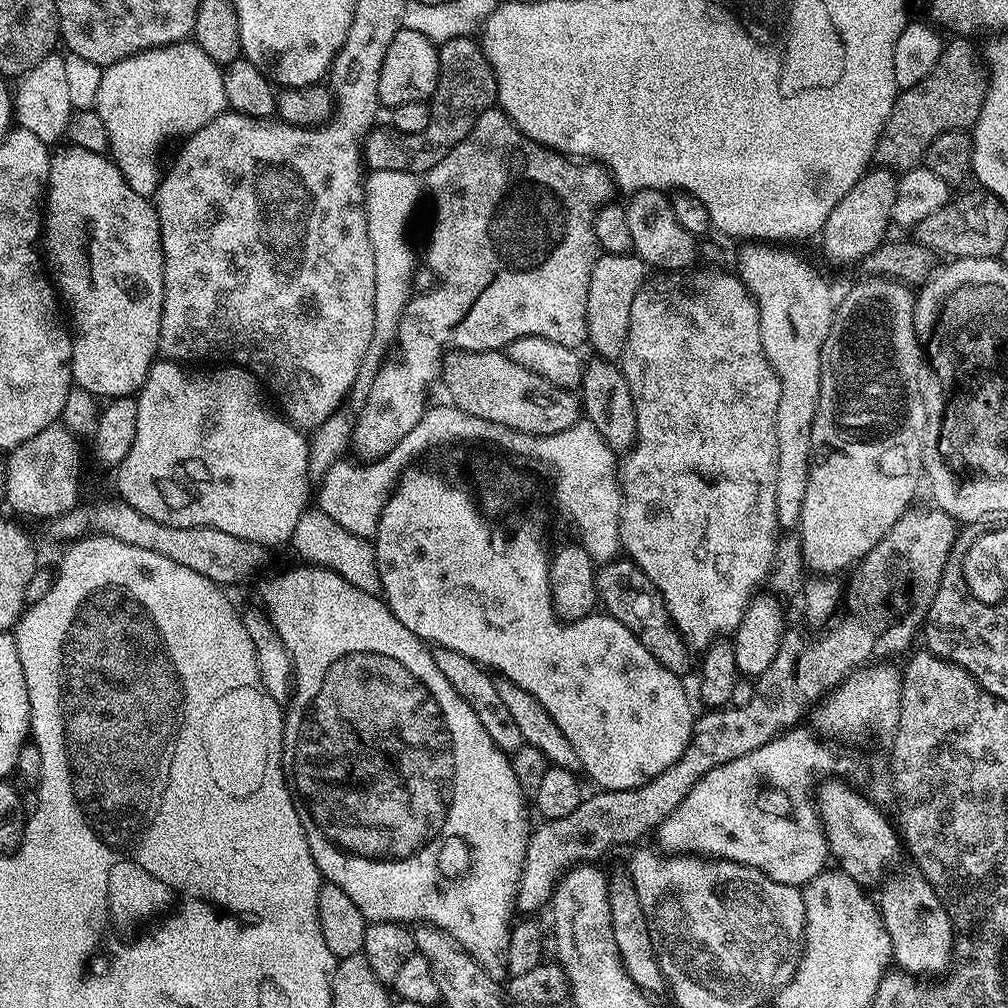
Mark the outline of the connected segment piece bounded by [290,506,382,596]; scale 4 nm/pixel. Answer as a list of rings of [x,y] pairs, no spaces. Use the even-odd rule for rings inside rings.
[[[319,506],[309,507],[308,511],[298,518],[298,526],[294,526],[294,534],[290,541],[293,548],[304,564],[315,564],[317,568],[328,568],[334,574],[346,578],[350,586],[358,586],[371,596],[380,596],[382,593],[382,578],[378,574],[376,549],[373,541],[367,536],[350,534],[343,526],[338,526],[330,514],[326,514]]]

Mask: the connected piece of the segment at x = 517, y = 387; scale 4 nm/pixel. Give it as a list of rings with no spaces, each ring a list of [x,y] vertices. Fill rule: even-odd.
[[[503,351],[456,352],[447,357],[442,373],[442,384],[448,387],[451,403],[458,405],[466,414],[478,414],[478,418],[490,418],[490,422],[502,422],[502,426],[526,434],[558,434],[570,430],[582,416],[582,404],[575,391],[560,388],[546,377],[526,366],[518,366]]]

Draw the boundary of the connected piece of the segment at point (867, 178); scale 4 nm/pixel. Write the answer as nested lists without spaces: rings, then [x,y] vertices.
[[[872,166],[858,182],[854,182],[846,198],[842,198],[842,202],[838,202],[834,210],[830,210],[830,218],[826,218],[824,223],[822,239],[824,248],[830,255],[838,256],[842,260],[860,262],[885,243],[887,236],[884,235],[892,224],[897,179],[897,173],[893,169]]]

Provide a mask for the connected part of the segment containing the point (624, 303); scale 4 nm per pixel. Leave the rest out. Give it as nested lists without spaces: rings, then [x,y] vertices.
[[[600,254],[590,274],[590,294],[586,298],[587,343],[599,357],[616,362],[624,355],[626,338],[630,330],[630,306],[634,306],[634,294],[644,284],[646,265],[636,254]]]

